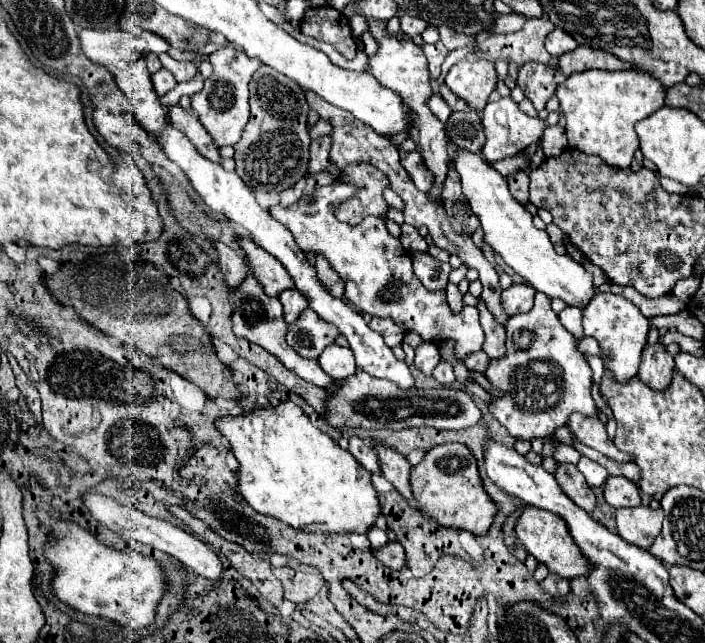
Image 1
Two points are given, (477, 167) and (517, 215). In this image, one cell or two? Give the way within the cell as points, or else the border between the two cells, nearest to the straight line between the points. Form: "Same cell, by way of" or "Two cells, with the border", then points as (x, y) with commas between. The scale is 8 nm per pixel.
Same cell, by way of (500, 214), (514, 212)

